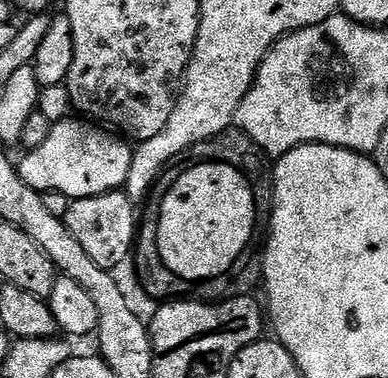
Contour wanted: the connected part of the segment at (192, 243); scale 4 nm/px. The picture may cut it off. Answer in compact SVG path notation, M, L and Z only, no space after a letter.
M202 160L179 173L158 206L158 247L164 264L187 284L206 282L233 271L256 231L250 180L221 160Z

